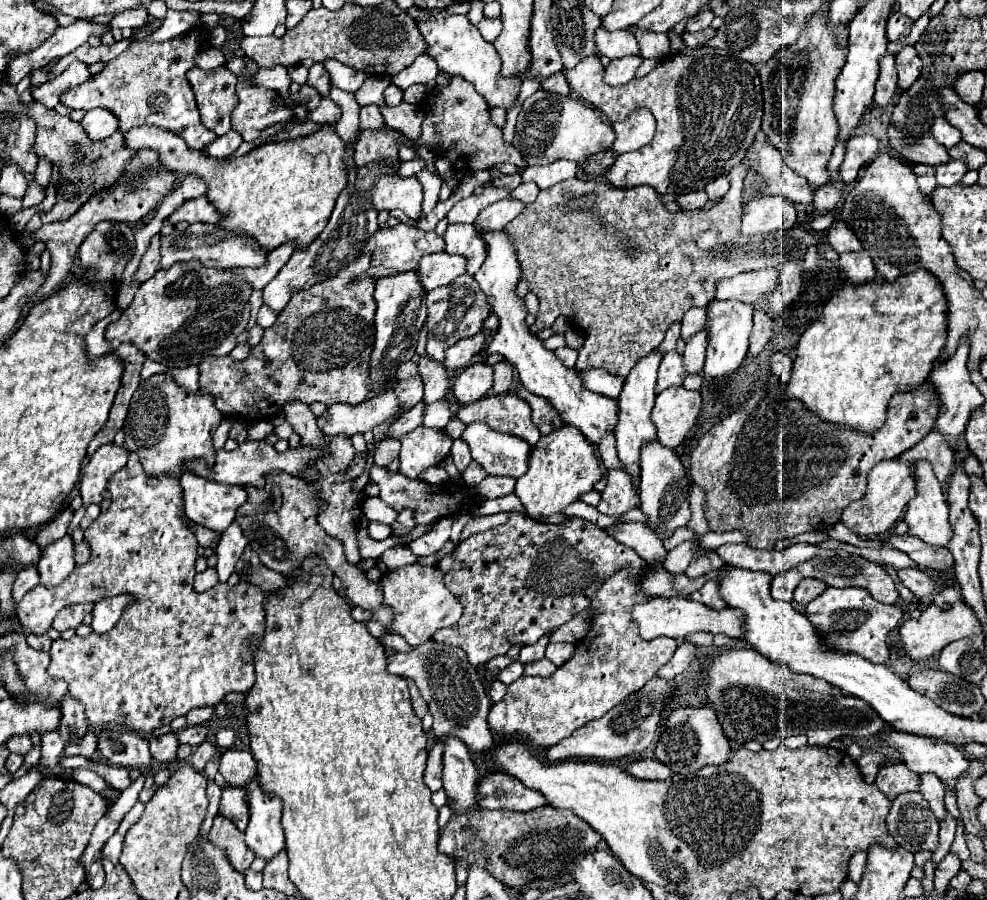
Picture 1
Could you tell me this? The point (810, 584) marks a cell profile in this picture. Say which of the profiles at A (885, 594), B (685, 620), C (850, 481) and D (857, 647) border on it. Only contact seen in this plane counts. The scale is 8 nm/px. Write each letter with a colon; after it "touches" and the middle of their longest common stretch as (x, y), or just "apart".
A: touches (818, 578)
B: apart
C: apart
D: touches (818, 596)

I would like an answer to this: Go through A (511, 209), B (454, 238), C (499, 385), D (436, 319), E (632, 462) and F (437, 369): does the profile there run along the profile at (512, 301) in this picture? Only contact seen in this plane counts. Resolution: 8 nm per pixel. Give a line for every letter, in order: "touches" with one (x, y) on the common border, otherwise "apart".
A: touches (491, 231)
B: touches (486, 253)
C: touches (511, 364)
D: touches (484, 293)
E: touches (616, 415)
F: apart

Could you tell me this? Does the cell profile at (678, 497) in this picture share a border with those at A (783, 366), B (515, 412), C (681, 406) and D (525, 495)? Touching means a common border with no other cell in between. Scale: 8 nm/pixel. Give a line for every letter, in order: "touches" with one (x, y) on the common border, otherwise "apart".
A: apart
B: apart
C: touches (666, 446)
D: apart

